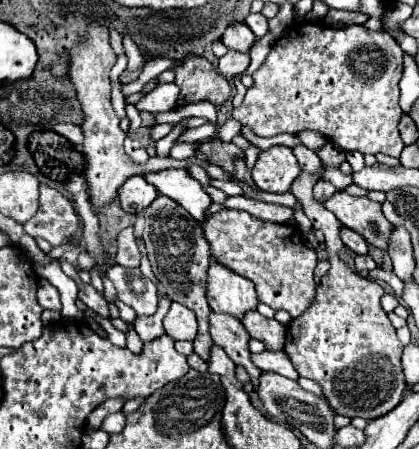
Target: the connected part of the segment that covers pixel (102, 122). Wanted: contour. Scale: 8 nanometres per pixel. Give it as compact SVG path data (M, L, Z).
M91 24L87 28L87 36L81 40L81 44L71 52L71 78L73 84L77 86L77 96L81 100L83 112L85 112L85 122L83 122L83 132L85 132L85 144L81 146L81 152L87 162L87 186L89 186L89 200L93 208L105 208L117 198L117 190L121 184L135 176L135 174L145 174L151 172L149 164L135 164L133 160L127 158L123 152L123 140L125 132L119 128L119 118L113 112L111 106L111 84L109 84L109 72L117 60L111 44L109 44L109 34L105 28L99 24Z

